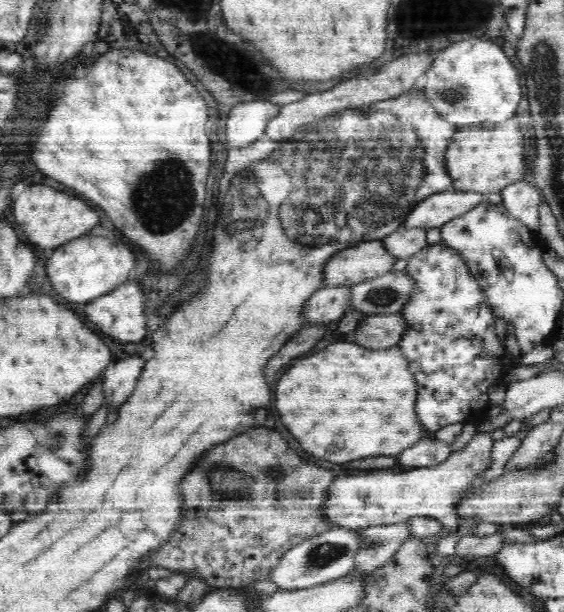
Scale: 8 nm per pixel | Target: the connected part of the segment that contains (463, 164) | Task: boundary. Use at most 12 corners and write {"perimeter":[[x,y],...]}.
{"perimeter":[[514,119],[458,129],[452,190],[498,193],[526,173]]}

